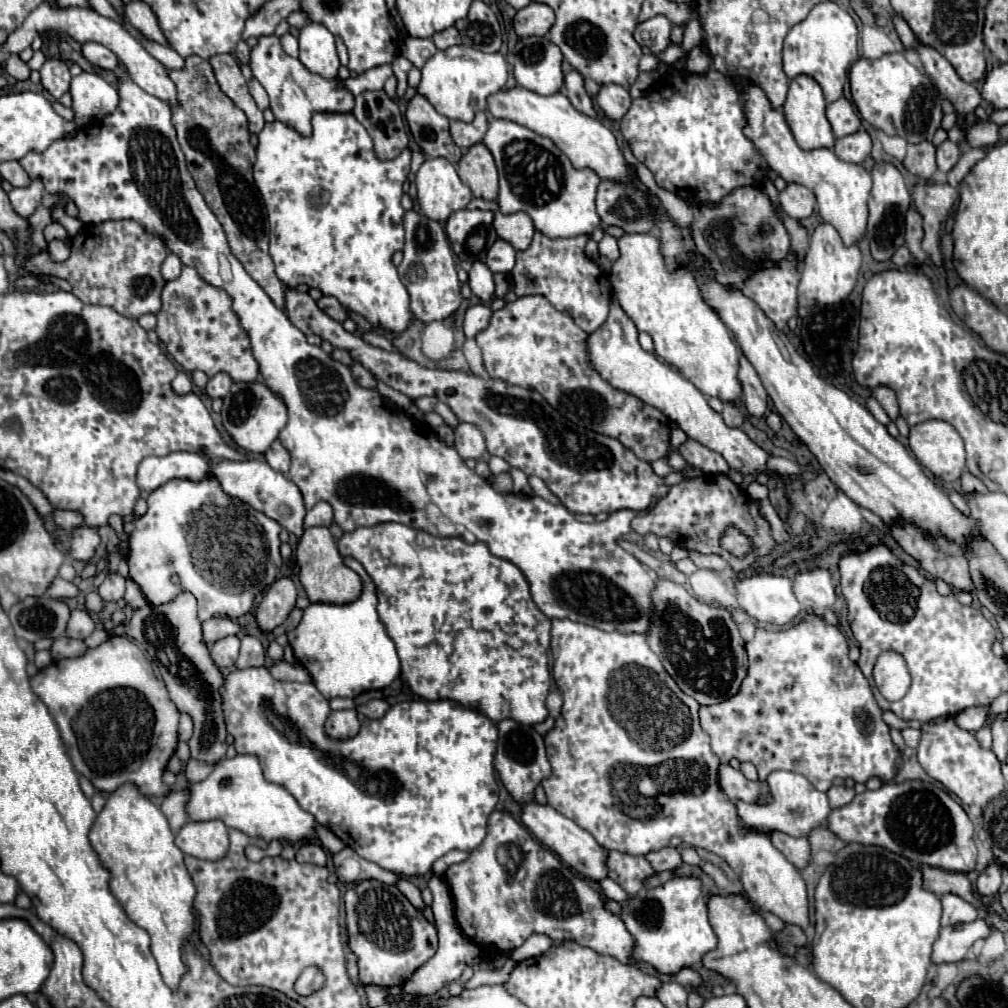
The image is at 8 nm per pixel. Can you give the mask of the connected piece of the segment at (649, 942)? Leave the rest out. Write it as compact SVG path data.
M671 878L657 888L641 890L621 906L619 918L635 940L633 960L651 964L661 974L693 968L707 952L717 948L717 934L707 920L707 898L697 878Z

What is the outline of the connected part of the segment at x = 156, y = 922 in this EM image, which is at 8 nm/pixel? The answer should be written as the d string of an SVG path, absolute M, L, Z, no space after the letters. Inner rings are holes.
M121 786L119 790L115 790L107 798L105 808L97 816L97 820L95 820L95 824L89 832L89 840L91 840L91 846L101 860L101 866L107 868L109 874L111 874L109 890L115 894L115 898L119 900L119 904L125 910L125 914L137 926L141 926L149 932L151 954L157 960L163 982L171 990L177 990L179 980L187 972L187 964L183 962L183 944L197 930L195 910L193 910L193 902L195 902L197 892L195 892L195 884L193 884L193 880L191 880L191 876L189 876L189 872L183 864L183 852L173 844L173 832L167 824L167 818L149 798L139 794L135 790L135 786Z

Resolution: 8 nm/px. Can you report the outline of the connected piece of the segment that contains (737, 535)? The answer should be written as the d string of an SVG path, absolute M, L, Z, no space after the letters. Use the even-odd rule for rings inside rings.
M729 526L721 538L721 548L731 552L735 558L745 558L749 552L755 550L753 540L749 536L745 536L739 528Z

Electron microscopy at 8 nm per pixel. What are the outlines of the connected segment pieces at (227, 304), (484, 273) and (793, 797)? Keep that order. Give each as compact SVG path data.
M183 266L181 276L163 286L163 306L157 312L155 332L167 354L185 372L201 370L209 378L227 372L233 382L255 382L259 376L249 338L231 312L231 298L223 290L207 284L191 266Z
M481 260L473 262L471 270L469 270L469 286L473 290L473 294L477 298L481 298L481 302L491 302L493 292L495 292L495 282L493 282L493 272L489 270L489 266Z
M775 770L767 776L767 786L771 788L771 796L773 796L773 802L767 806L753 806L753 804L747 804L743 800L729 800L735 806L737 816L747 826L755 826L759 830L771 828L771 830L785 832L789 836L809 836L815 828L819 828L827 822L827 816L831 812L827 794L815 790L807 782L807 778L803 778L801 774L787 772L787 770Z

